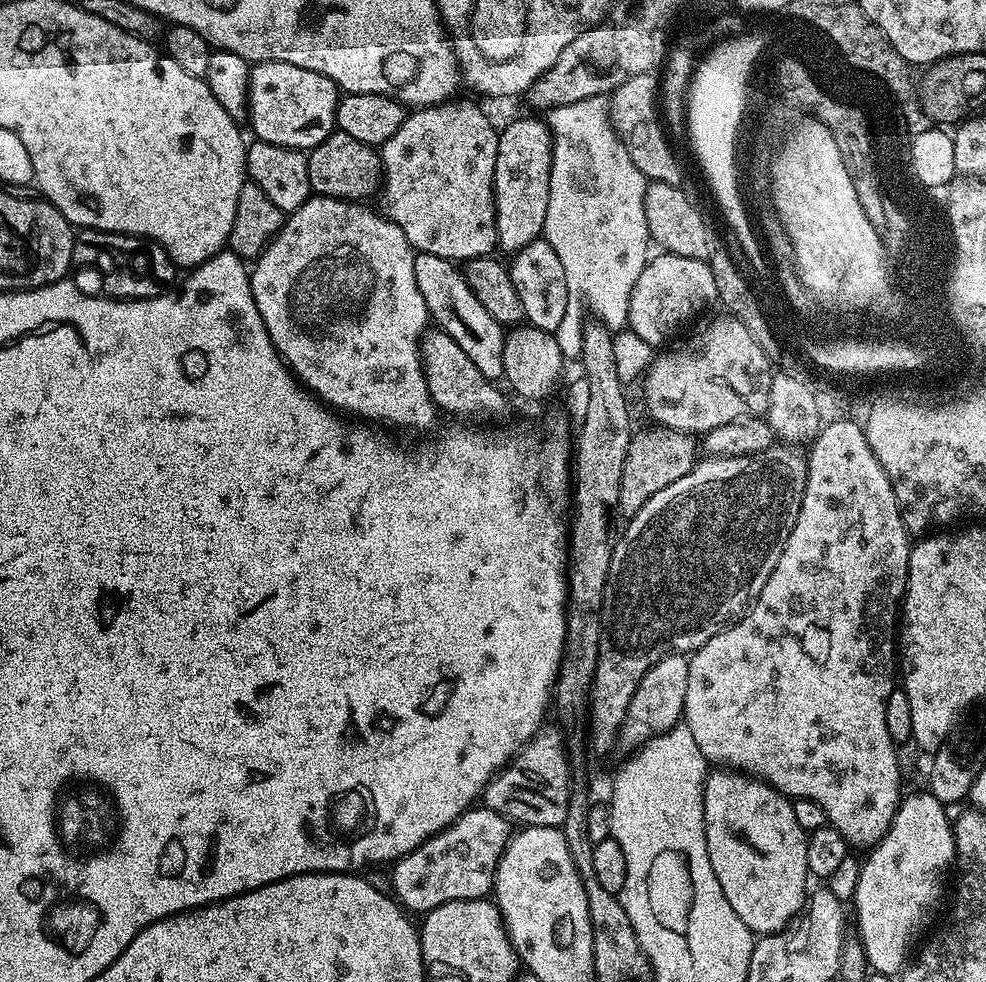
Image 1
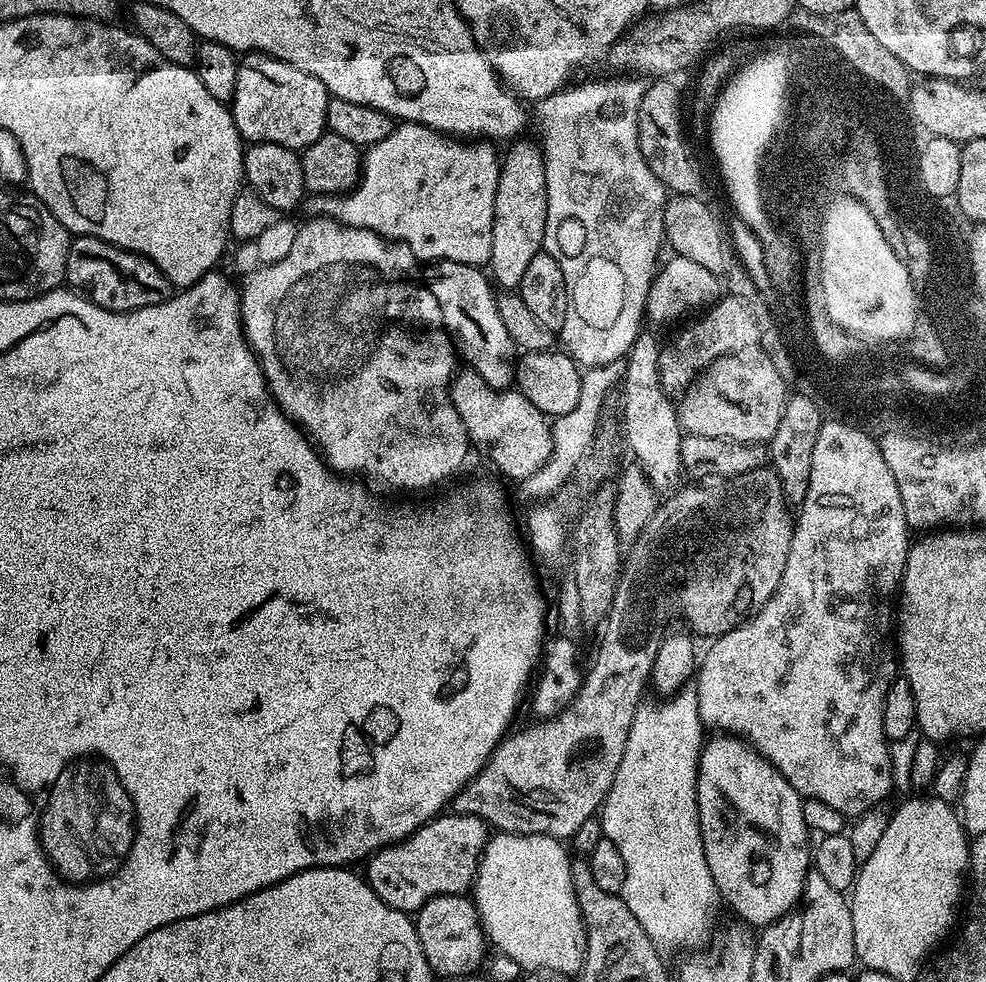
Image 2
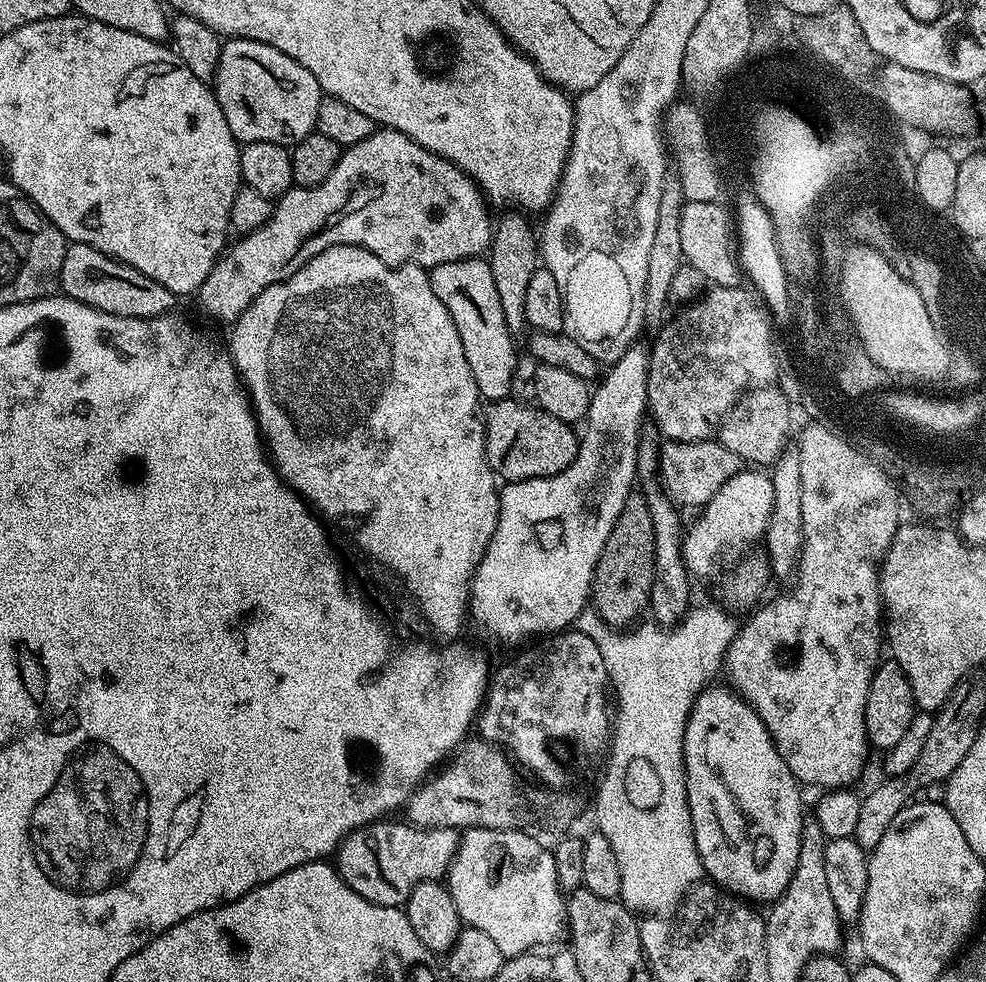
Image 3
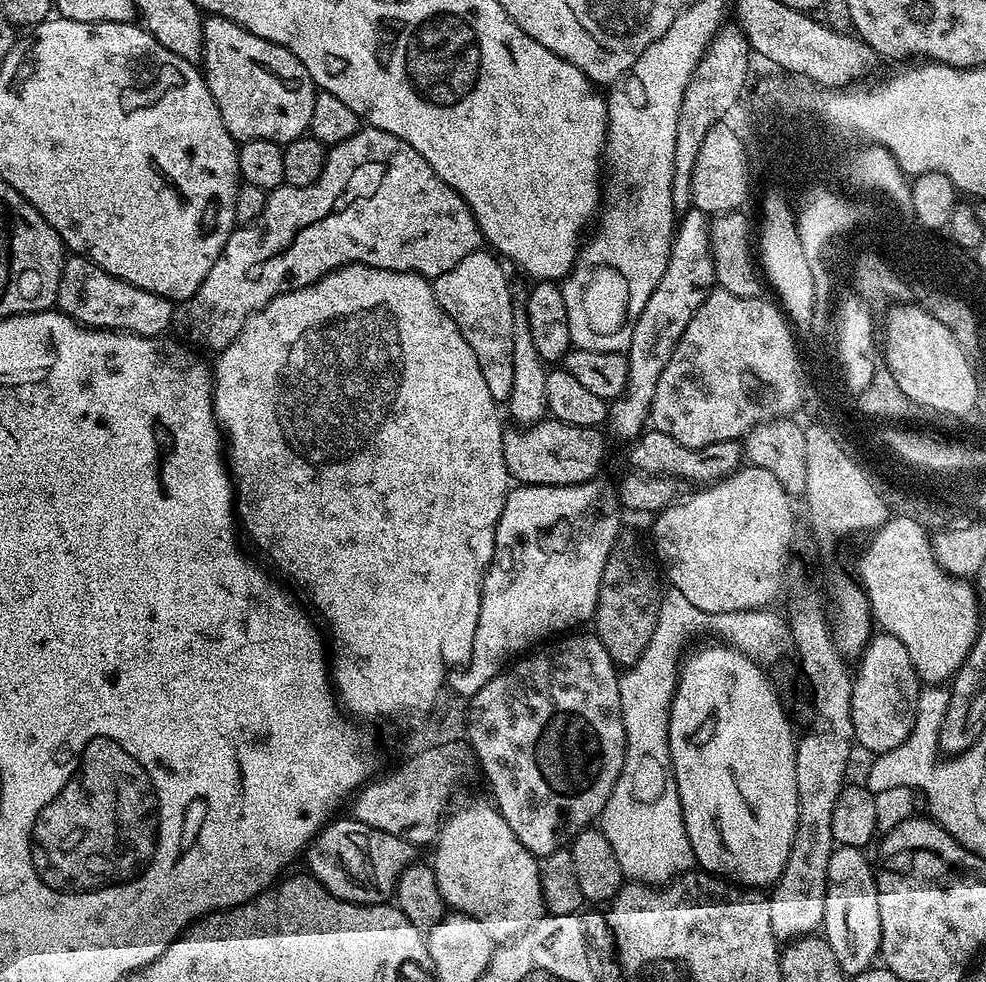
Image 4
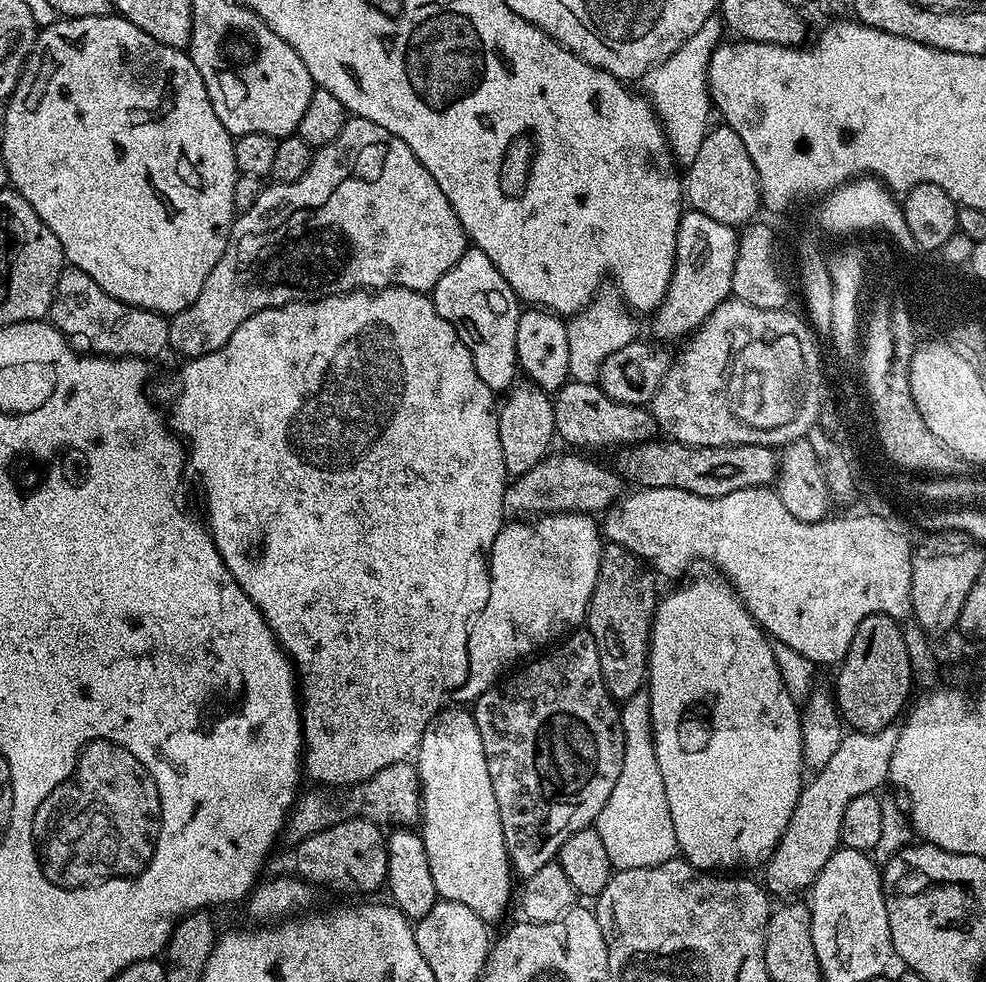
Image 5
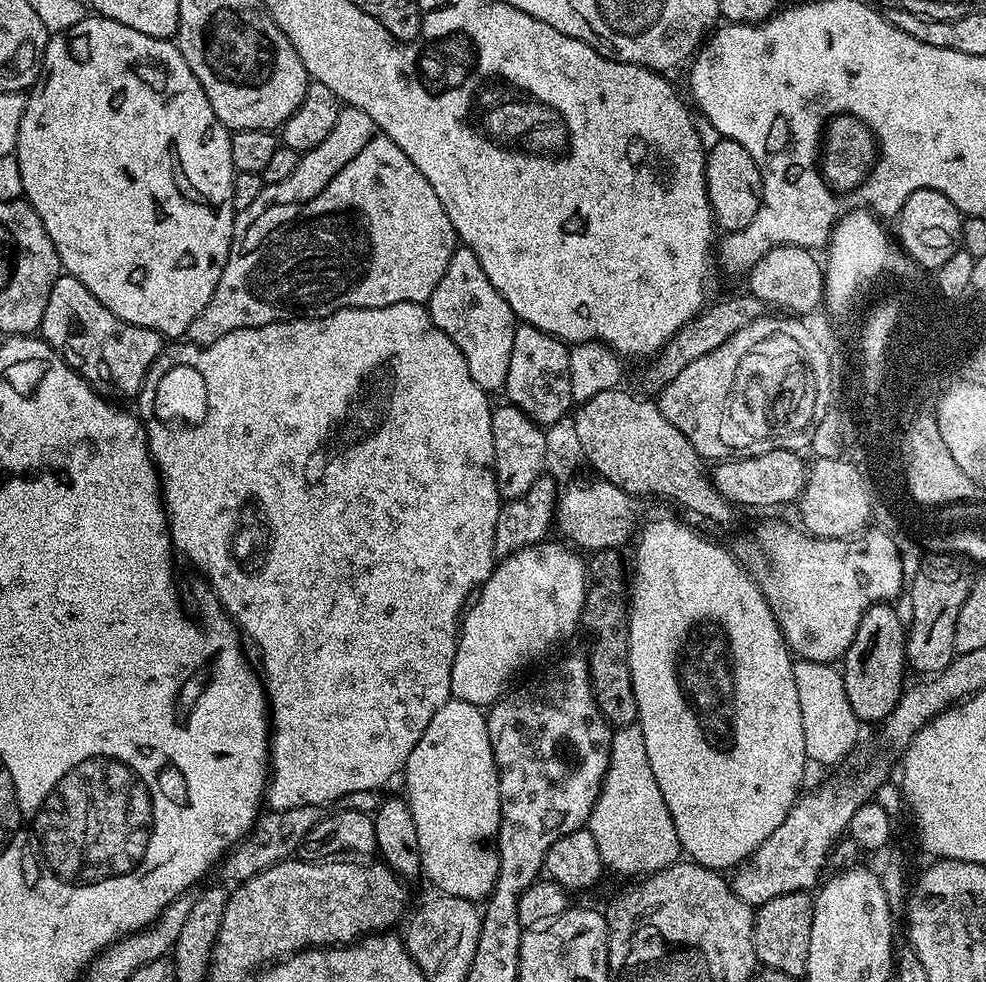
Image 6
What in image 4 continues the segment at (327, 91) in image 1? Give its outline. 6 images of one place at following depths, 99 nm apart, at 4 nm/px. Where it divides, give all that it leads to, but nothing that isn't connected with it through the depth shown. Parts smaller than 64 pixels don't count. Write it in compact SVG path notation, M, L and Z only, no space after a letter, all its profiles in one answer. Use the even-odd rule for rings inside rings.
M209 15L204 22L204 59L202 61L202 71L204 73L206 86L210 90L210 94L214 98L214 102L220 111L222 122L226 126L226 130L236 141L269 140L270 142L283 146L308 132L308 127L310 126L310 113L314 110L314 98L316 97L318 89L316 85L312 83L306 66L302 66L302 62L298 62L298 58L294 58L294 54L290 54L290 50L286 50L274 42L266 42L266 38L258 38L254 34L250 34L250 30L246 30L242 26L238 26L226 18Z

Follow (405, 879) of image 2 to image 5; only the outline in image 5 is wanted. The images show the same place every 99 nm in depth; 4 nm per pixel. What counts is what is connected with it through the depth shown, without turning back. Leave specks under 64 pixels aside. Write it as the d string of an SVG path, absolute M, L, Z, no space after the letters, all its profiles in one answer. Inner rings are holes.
M354 819L346 822L338 822L310 838L306 838L301 844L295 845L296 869L295 875L299 879L313 885L325 884L336 892L376 892L385 887L388 878L388 845L381 825L372 824L368 820Z

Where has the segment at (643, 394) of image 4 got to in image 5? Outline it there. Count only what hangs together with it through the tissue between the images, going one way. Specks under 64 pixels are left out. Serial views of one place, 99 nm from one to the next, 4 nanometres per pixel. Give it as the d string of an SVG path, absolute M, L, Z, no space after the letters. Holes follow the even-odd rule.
M688 210L681 215L676 235L676 261L664 301L651 313L657 341L676 340L696 331L723 300L732 296L734 262L738 254L738 232L731 224L714 222L706 214Z

